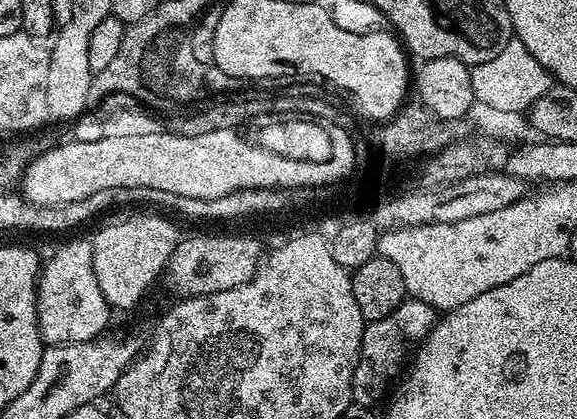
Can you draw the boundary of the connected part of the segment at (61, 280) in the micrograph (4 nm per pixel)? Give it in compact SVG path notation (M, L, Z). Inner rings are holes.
M90 239L67 240L48 260L46 257L39 273L37 303L39 305L39 333L43 335L44 345L84 344L90 340L98 340L106 333L103 331L106 330L107 323L111 320L113 309L107 303L97 280L93 266L93 246Z

